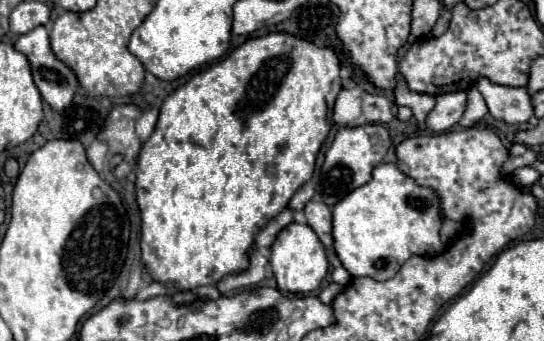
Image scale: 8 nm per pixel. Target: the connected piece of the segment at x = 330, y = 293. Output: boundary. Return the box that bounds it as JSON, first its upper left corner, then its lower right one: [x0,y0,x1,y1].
[320,282,346,304]

